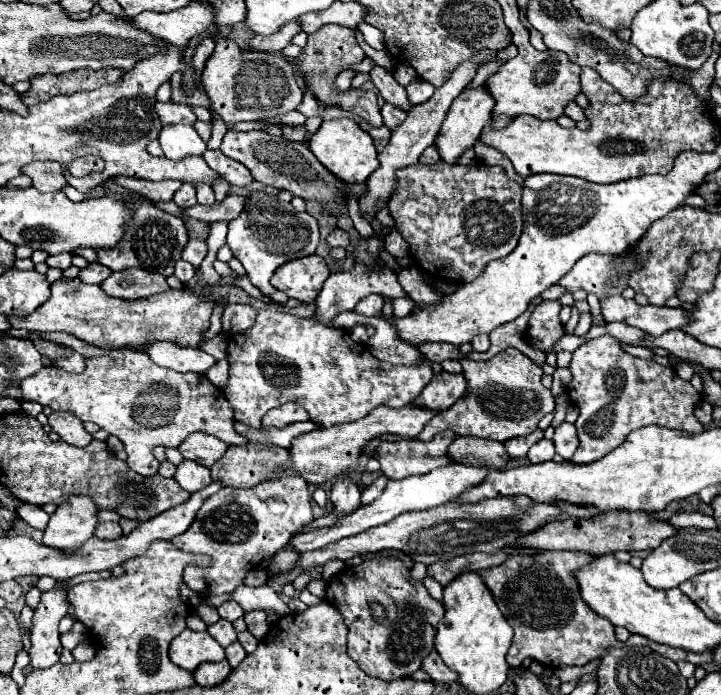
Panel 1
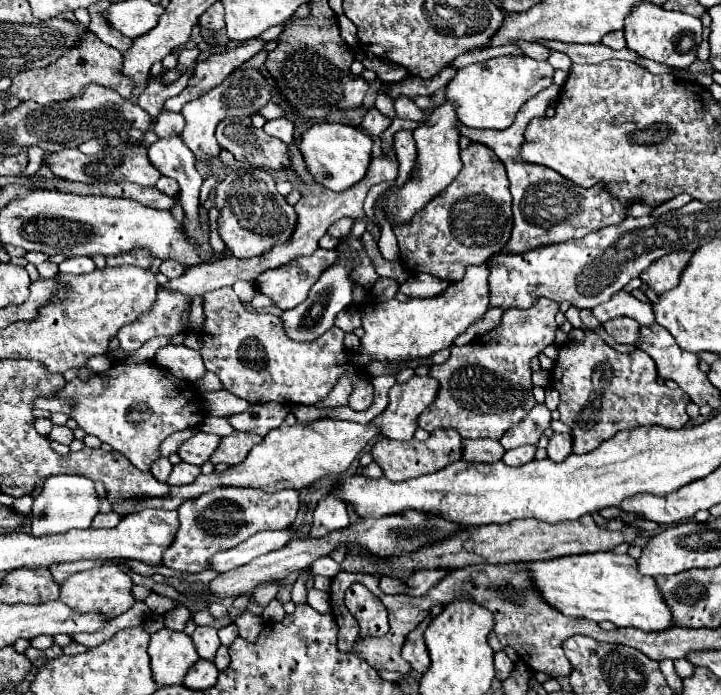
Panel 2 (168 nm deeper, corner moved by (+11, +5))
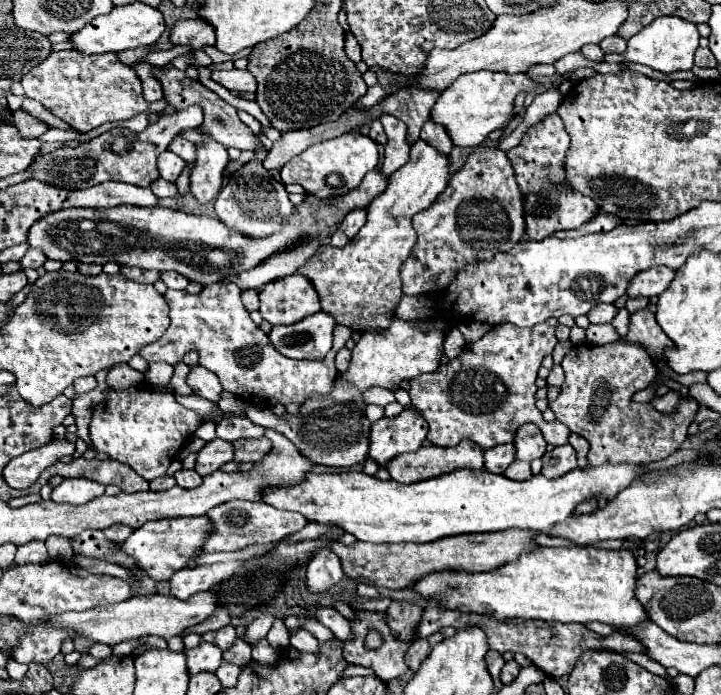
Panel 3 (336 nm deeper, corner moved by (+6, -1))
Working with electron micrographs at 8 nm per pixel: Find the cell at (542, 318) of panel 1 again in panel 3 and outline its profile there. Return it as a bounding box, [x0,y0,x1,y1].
[410,319,571,449]

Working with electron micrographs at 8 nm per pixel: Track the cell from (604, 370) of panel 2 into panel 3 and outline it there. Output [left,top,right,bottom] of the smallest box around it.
[548,341,698,467]

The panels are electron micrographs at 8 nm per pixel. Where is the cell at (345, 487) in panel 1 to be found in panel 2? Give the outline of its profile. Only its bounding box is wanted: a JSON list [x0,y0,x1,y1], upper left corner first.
[309,493,349,537]

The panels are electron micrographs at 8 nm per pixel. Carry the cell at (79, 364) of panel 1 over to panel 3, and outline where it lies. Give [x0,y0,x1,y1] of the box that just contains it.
[106,363,144,389]

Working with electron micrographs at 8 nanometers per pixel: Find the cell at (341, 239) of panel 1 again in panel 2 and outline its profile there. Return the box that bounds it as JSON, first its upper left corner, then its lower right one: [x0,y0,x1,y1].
[329,219,353,239]

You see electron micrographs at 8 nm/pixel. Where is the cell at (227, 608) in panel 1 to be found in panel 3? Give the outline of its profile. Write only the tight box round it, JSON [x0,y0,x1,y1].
[202,625,236,651]

